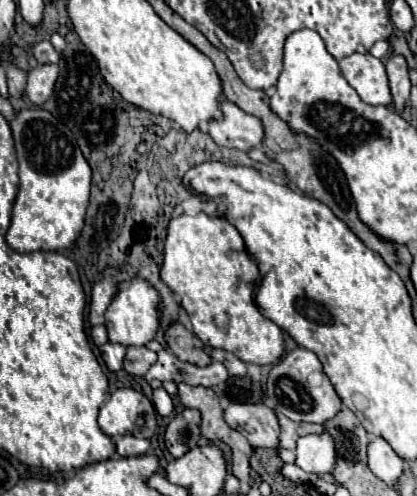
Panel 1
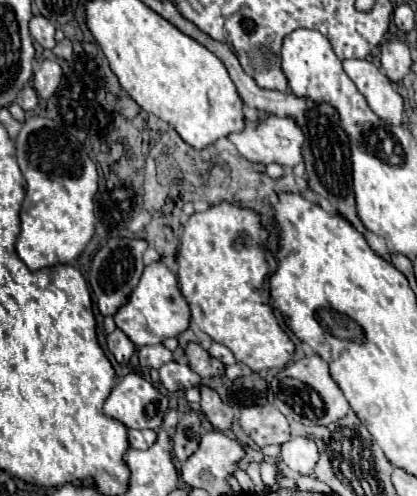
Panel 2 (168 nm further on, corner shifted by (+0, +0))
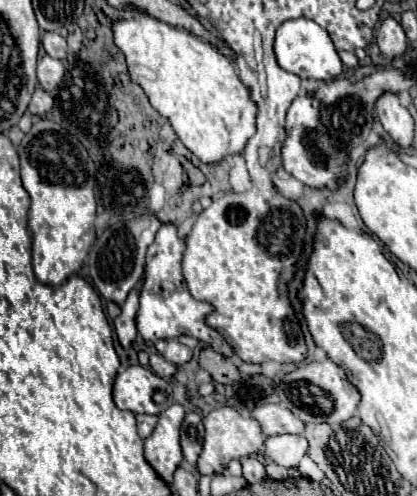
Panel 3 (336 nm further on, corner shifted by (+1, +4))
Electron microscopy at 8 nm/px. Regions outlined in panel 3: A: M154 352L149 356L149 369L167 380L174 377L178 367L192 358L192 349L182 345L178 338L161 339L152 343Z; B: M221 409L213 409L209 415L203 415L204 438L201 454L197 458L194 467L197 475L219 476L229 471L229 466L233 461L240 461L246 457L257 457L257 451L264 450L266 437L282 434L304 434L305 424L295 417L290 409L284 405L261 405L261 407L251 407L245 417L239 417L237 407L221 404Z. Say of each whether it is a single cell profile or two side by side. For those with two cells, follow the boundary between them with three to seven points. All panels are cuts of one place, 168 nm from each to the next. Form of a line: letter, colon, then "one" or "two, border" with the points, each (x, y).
A: two, border (153, 352), (166, 359), (178, 366)
B: two, border (247, 414), (258, 423), (264, 438)

